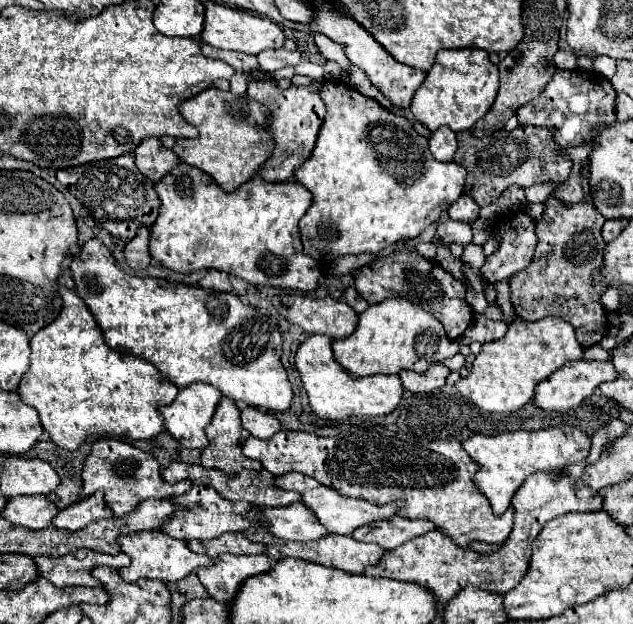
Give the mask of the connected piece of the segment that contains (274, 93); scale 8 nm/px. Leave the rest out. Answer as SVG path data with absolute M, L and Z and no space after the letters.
M256 80L256 82L250 82L246 94L262 104L268 104L272 110L270 134L276 142L276 148L274 148L272 158L262 164L258 174L266 182L286 182L294 178L294 170L300 168L302 162L306 162L308 156L312 154L318 130L326 116L326 106L320 98L318 88L316 86L292 86L288 90L280 90L274 80Z

